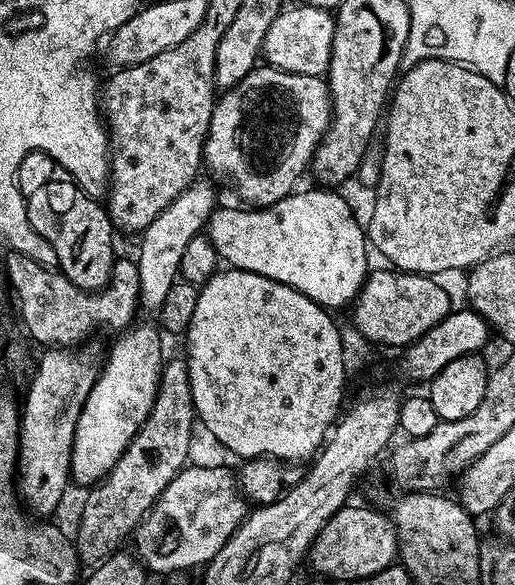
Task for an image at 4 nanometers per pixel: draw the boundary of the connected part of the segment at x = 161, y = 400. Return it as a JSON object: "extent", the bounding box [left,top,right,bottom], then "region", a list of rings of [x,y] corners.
{"extent":[75,359,195,565],"region":[[[166,359],[147,422],[143,422],[135,438],[131,438],[127,450],[123,450],[119,462],[115,462],[101,483],[92,485],[90,492],[93,493],[81,508],[75,545],[82,565],[100,564],[118,551],[128,536],[130,539],[136,533],[138,524],[153,509],[154,502],[161,497],[163,490],[186,467],[189,443],[193,440],[193,424],[195,413],[187,366],[184,359]]]}

